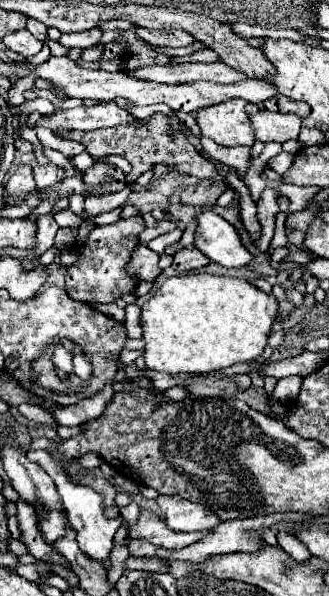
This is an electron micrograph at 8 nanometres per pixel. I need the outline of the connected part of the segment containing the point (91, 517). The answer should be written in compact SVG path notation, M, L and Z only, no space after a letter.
M28 450L26 456L28 456L32 462L40 464L40 466L50 474L50 478L56 482L58 492L60 492L62 502L64 502L64 508L66 508L66 512L68 512L70 528L76 532L76 540L78 540L80 550L82 550L88 558L92 558L92 560L96 560L96 562L108 560L108 556L110 556L110 552L112 552L112 546L114 546L114 544L112 544L114 534L116 534L116 530L120 528L120 520L110 520L110 518L104 516L104 512L102 512L102 496L100 496L98 492L90 490L88 486L72 484L70 478L68 478L66 466L64 466L60 460L56 460L52 454L48 454L46 450Z

